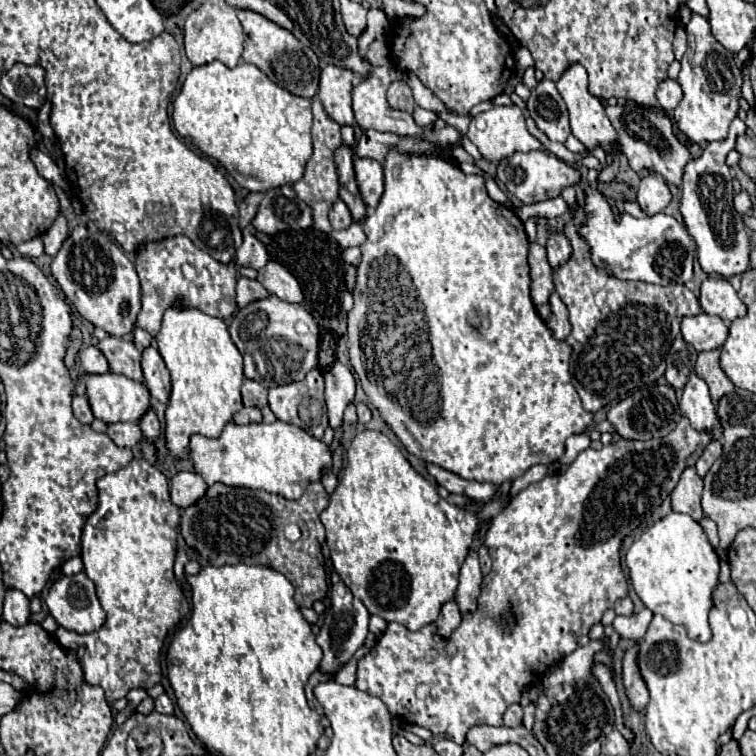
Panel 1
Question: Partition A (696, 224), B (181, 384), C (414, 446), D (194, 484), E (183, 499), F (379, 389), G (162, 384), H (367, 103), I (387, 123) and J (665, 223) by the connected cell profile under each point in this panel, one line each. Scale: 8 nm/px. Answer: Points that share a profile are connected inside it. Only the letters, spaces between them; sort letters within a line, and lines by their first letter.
A
B
C F
D E
G
H I
J

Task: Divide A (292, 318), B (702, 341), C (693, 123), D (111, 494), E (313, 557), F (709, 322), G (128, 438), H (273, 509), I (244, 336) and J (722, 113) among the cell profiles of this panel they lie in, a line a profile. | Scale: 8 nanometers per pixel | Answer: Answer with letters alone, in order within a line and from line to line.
A I
B F
C J
D
E H
G

